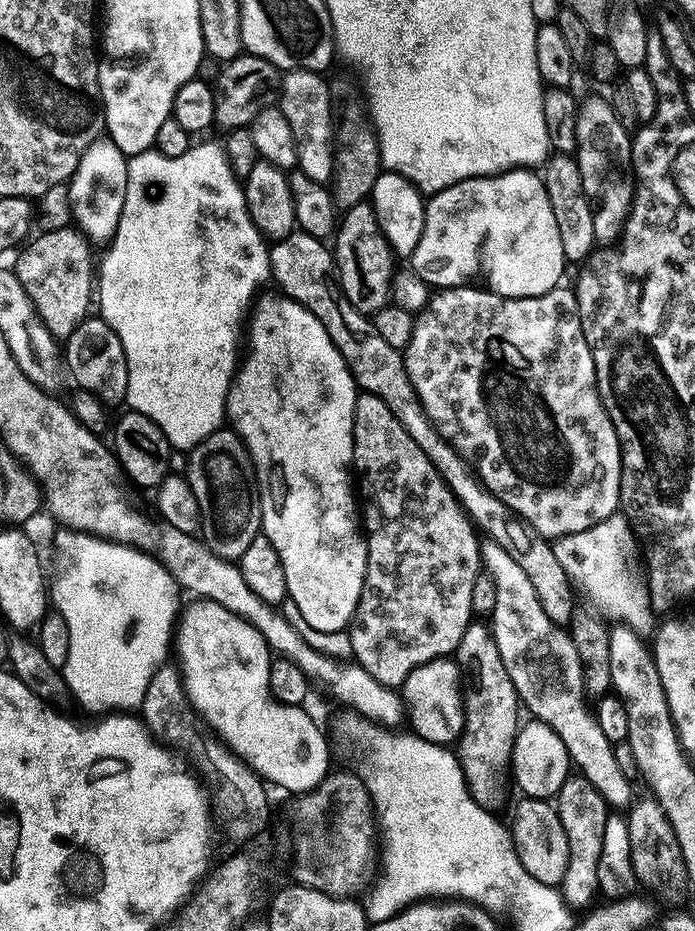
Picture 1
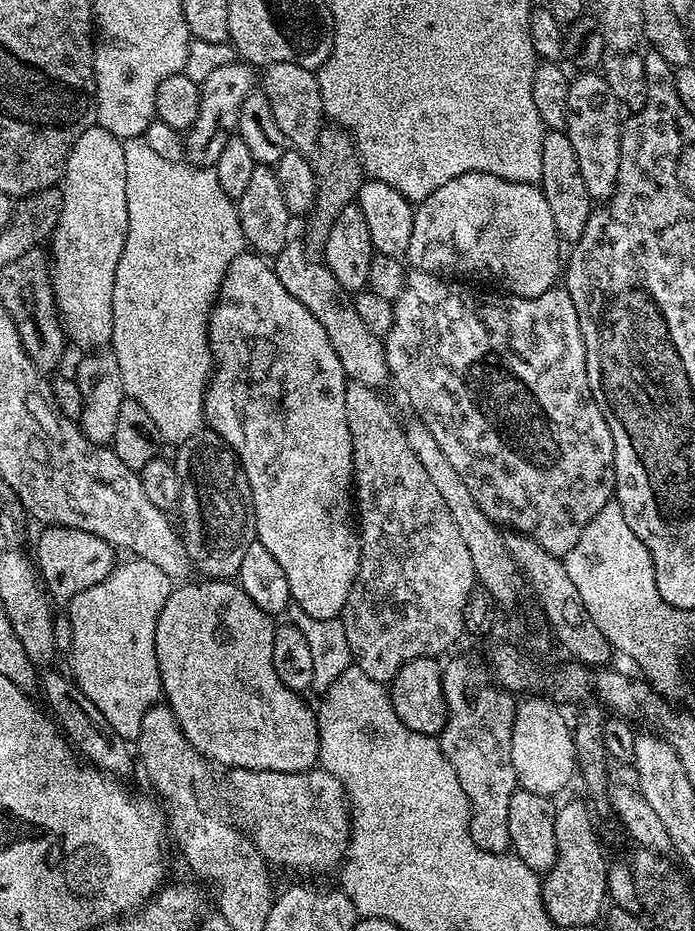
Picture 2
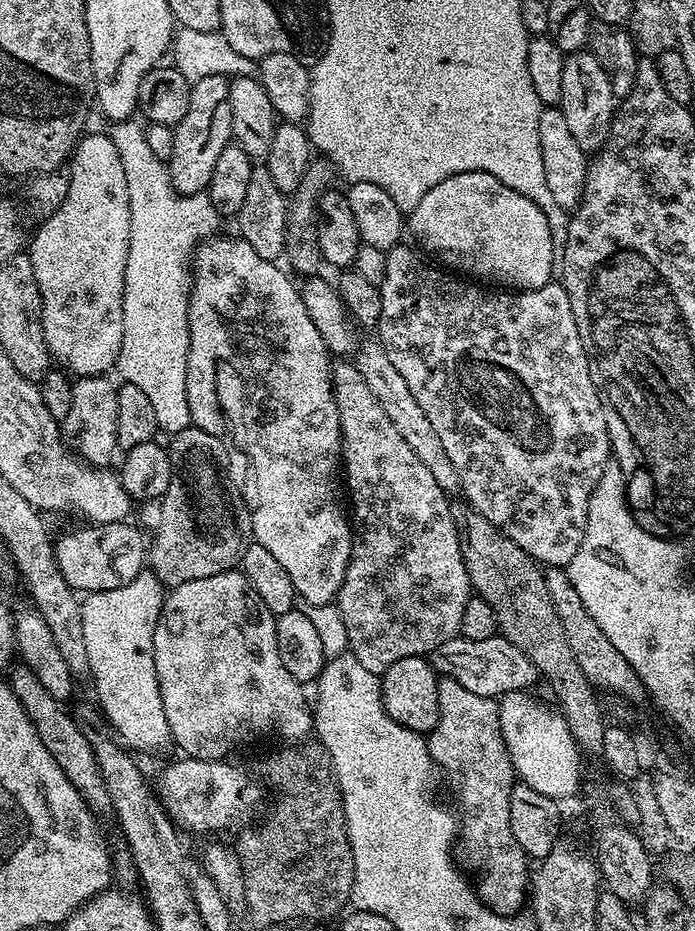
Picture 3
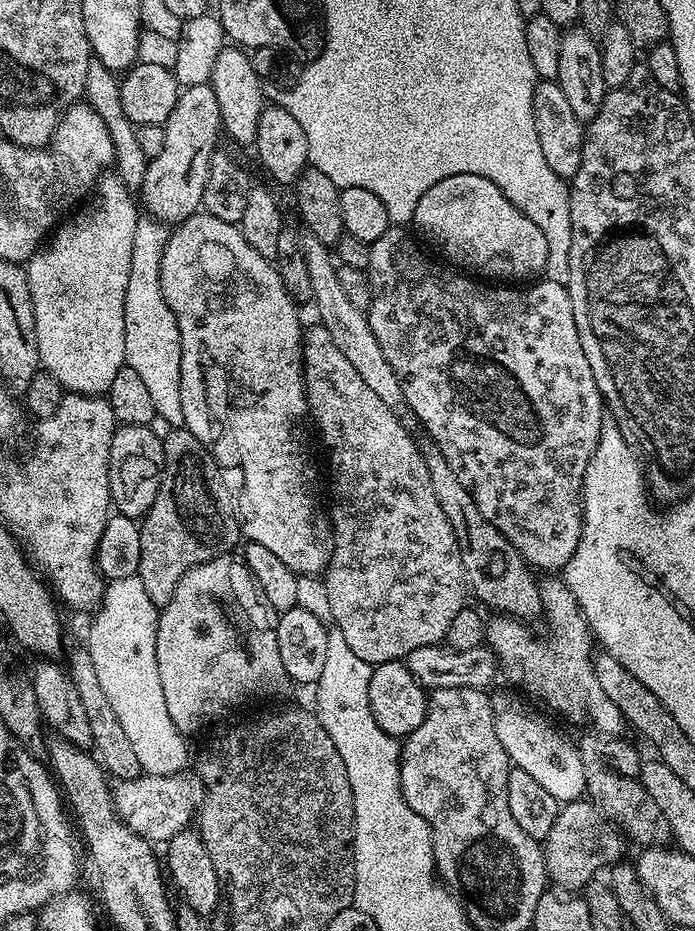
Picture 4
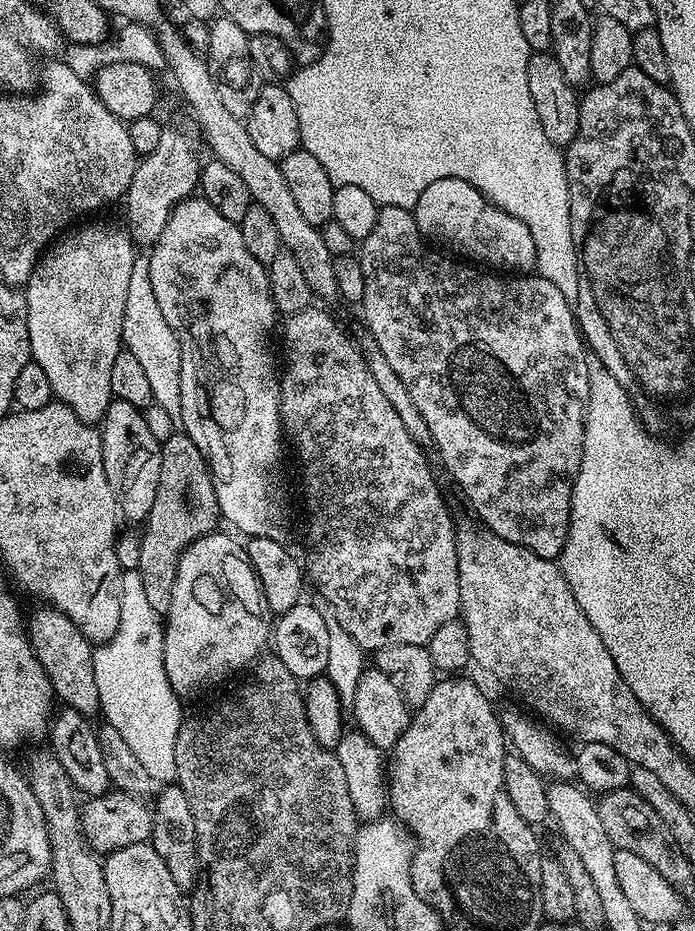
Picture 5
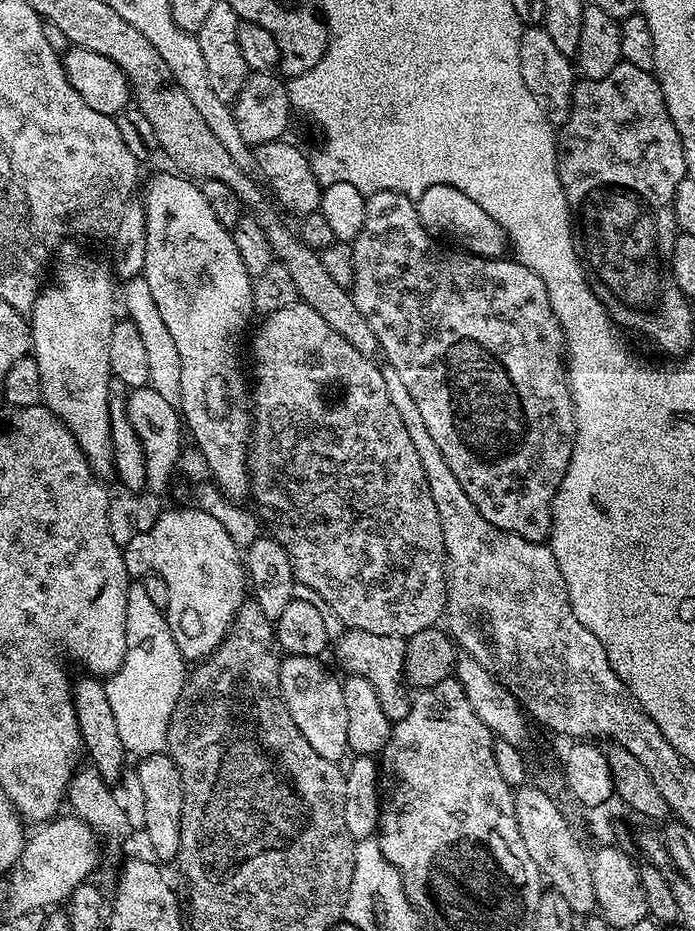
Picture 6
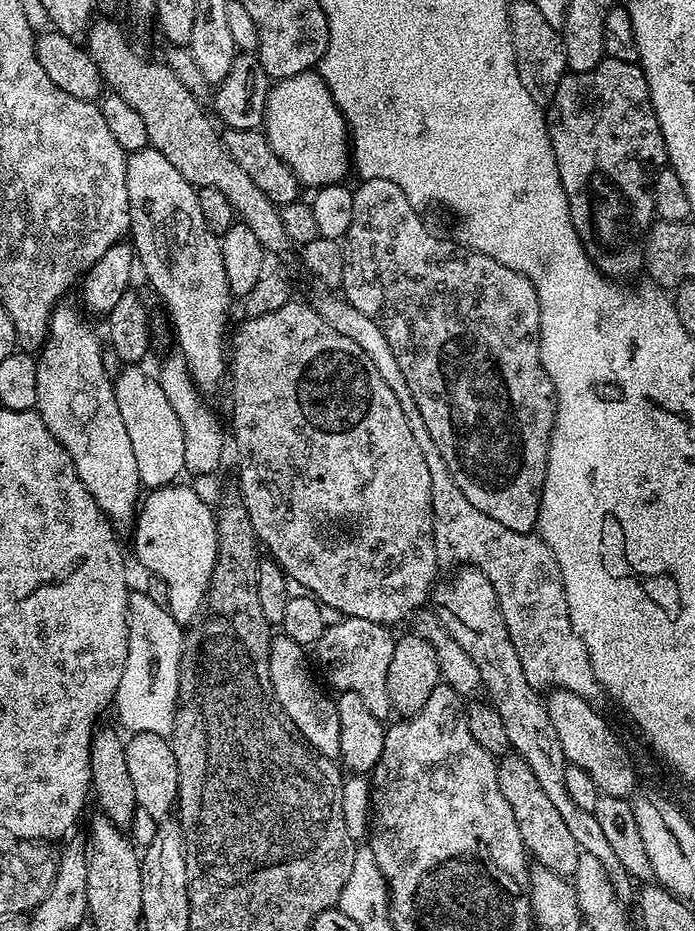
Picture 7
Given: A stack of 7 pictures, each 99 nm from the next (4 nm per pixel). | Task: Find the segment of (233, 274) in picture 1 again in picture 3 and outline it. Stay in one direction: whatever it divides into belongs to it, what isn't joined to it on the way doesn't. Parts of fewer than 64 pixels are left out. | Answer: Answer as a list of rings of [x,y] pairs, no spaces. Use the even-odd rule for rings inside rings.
[[[129,118],[127,120],[117,120],[111,125],[110,135],[114,142],[114,147],[118,150],[118,158],[122,162],[122,170],[126,170],[126,190],[130,198],[130,250],[126,258],[126,270],[124,271],[124,297],[122,298],[122,342],[120,343],[120,353],[116,359],[115,371],[120,372],[120,380],[126,384],[138,386],[138,390],[143,390],[146,398],[154,406],[154,418],[157,428],[166,430],[173,434],[189,427],[190,417],[188,414],[188,403],[184,393],[184,371],[188,365],[188,347],[190,346],[190,334],[188,333],[188,298],[192,295],[192,258],[201,243],[217,235],[216,227],[222,223],[220,211],[210,202],[210,198],[204,192],[196,192],[192,196],[182,196],[177,192],[176,187],[168,179],[168,165],[163,160],[154,158],[150,146],[146,146],[145,125],[139,119]]]

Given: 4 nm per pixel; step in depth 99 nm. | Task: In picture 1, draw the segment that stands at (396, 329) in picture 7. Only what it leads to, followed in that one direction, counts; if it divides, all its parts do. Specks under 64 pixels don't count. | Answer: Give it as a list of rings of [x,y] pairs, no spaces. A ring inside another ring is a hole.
[[[480,286],[462,288],[441,288],[433,291],[428,304],[420,312],[415,313],[416,321],[410,342],[402,350],[406,374],[414,386],[420,399],[420,405],[428,416],[428,421],[438,430],[438,434],[458,455],[467,462],[481,484],[487,488],[494,498],[498,498],[521,520],[528,523],[539,536],[559,538],[585,532],[590,526],[602,522],[606,518],[617,515],[620,507],[620,443],[614,430],[614,422],[610,422],[610,414],[606,414],[606,406],[602,406],[602,398],[596,385],[594,358],[590,354],[590,346],[586,342],[586,334],[582,330],[582,322],[578,314],[576,293],[571,287],[557,286],[541,296],[526,298],[510,298],[489,292]]]

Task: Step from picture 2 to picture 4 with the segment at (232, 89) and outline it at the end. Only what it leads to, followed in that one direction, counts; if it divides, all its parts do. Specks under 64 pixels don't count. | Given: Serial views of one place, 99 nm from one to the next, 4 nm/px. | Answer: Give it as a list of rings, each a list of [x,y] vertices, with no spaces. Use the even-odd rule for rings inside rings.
[[[211,83],[181,87],[178,102],[174,110],[170,110],[168,121],[163,124],[166,130],[166,142],[158,158],[148,161],[146,174],[138,189],[139,203],[151,219],[159,220],[168,226],[175,226],[201,211],[202,190],[206,190],[206,174],[210,174],[210,158],[218,150],[219,144],[216,143],[219,142],[220,136],[222,137],[223,122],[218,106],[218,94],[214,94]]]

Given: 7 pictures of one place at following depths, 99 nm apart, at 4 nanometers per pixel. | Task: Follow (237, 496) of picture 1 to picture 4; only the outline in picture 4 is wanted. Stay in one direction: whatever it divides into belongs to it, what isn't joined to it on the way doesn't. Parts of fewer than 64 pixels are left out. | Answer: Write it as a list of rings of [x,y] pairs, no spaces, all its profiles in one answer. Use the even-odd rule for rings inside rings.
[[[183,426],[173,427],[172,431],[163,438],[163,444],[164,466],[161,470],[160,485],[153,505],[139,525],[136,557],[136,575],[140,577],[146,595],[150,597],[150,602],[154,602],[157,610],[164,610],[175,596],[177,599],[184,582],[184,575],[191,568],[205,564],[215,556],[231,553],[232,547],[236,543],[239,545],[242,540],[242,528],[238,520],[236,524],[235,518],[232,517],[228,488],[224,485],[224,476],[220,473],[215,458],[212,457],[213,449],[198,438],[194,438],[194,434],[190,434]]]

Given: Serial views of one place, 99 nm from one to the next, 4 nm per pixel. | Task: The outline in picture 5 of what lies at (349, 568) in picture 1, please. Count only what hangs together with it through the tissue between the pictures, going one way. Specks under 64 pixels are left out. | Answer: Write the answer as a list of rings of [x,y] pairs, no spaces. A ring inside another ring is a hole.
[[[189,198],[183,200],[181,204],[176,205],[172,209],[170,218],[166,222],[166,226],[162,230],[162,234],[156,240],[155,244],[151,245],[150,255],[148,256],[148,277],[150,278],[150,286],[154,290],[154,298],[158,298],[158,310],[162,310],[162,318],[166,318],[166,326],[170,326],[170,330],[178,338],[180,343],[180,385],[182,386],[182,410],[178,417],[179,423],[182,422],[182,430],[194,442],[194,446],[198,446],[198,450],[202,450],[202,454],[206,458],[208,468],[212,471],[212,479],[214,480],[214,490],[218,498],[218,506],[220,507],[220,515],[225,521],[229,520],[234,527],[240,532],[245,532],[245,537],[251,538],[254,536],[274,536],[279,537],[280,527],[284,524],[284,492],[280,489],[280,484],[276,481],[276,467],[280,464],[280,440],[282,444],[282,429],[280,426],[280,376],[278,375],[278,360],[272,357],[272,331],[277,331],[278,328],[278,313],[272,295],[270,294],[270,282],[268,281],[268,269],[265,265],[258,262],[258,258],[254,258],[254,254],[250,254],[250,250],[246,250],[246,242],[242,242],[242,230],[239,224],[230,222],[226,218],[222,218],[222,214],[218,214],[218,210],[214,210],[214,206],[210,206],[210,202],[206,202],[203,198]]]

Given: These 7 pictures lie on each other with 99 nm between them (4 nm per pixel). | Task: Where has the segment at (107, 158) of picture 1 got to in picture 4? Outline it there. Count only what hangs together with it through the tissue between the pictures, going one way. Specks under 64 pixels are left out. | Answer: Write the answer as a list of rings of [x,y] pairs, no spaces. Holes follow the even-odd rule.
[[[105,174],[96,181],[96,187],[83,208],[84,212],[77,211],[73,220],[65,219],[51,233],[50,243],[37,250],[31,260],[27,261],[26,271],[34,306],[34,330],[40,368],[58,378],[65,392],[77,392],[83,396],[104,396],[110,382],[114,382],[114,374],[126,367],[124,303],[126,286],[130,282],[134,230],[142,216],[133,193],[116,174]]]

